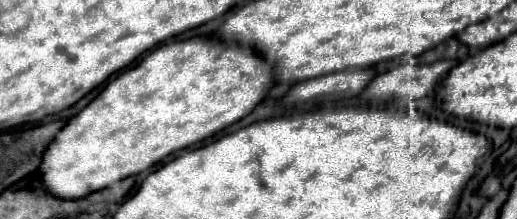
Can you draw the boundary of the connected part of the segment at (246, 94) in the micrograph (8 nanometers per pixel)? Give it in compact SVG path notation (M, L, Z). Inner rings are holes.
M206 37L162 45L146 55L134 69L114 77L96 99L60 129L52 147L44 151L44 163L38 167L44 189L60 195L60 199L82 199L120 179L138 175L162 157L204 141L224 129L224 125L242 119L264 99L270 87L272 69L248 47L236 43L220 45L220 41Z

